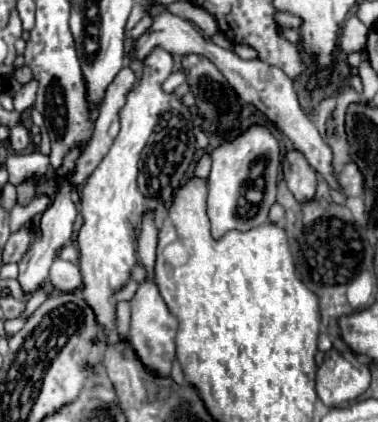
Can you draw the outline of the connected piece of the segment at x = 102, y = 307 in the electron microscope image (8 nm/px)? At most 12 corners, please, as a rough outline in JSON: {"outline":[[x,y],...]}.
{"outline":[[155,47],[119,135],[81,191],[83,299],[115,335],[111,295],[135,225],[169,207],[195,153],[191,111]]}

